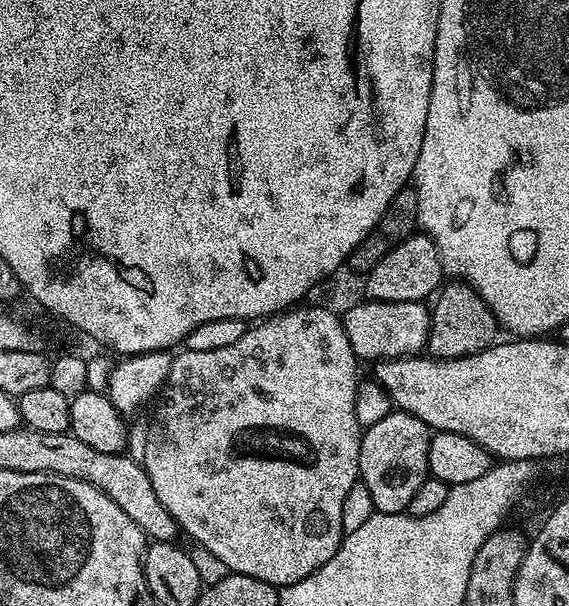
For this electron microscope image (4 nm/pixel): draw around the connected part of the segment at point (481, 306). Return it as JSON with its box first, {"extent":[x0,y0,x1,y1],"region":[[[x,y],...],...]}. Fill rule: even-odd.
{"extent":[426,279,501,359],"region":[[[458,279],[452,280],[450,283],[444,284],[438,290],[437,296],[434,298],[435,305],[430,306],[431,330],[426,352],[436,359],[468,357],[474,353],[480,353],[482,349],[496,344],[495,332],[500,332],[501,329],[493,311],[485,303],[485,299],[481,299],[481,295],[476,289]]]}

